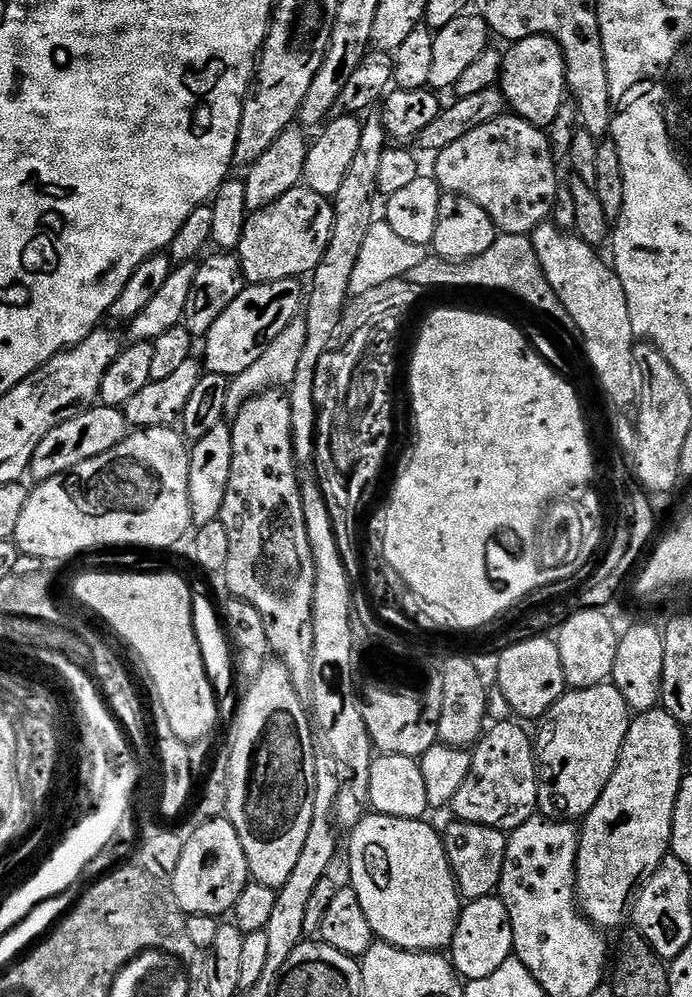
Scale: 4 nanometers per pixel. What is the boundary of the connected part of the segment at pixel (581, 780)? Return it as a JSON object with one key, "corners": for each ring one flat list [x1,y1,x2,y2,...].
{"corners":[[605,682,593,688,577,688,565,691,564,696,553,706,550,713,553,724,538,736,538,779,540,789,536,799,539,811,548,818,583,818,598,802,602,790,610,782,624,739,628,736,630,709,626,698,617,690,615,684]]}

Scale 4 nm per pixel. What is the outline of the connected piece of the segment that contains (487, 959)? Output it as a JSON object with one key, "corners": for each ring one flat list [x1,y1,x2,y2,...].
{"corners":[[499,895,467,901,456,922,456,933,450,945,450,959,457,973,465,981,486,978,494,974,502,962,513,959,513,956,510,914]]}

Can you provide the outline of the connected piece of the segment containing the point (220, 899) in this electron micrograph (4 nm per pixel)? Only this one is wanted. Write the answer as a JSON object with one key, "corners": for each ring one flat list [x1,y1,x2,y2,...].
{"corners":[[208,824,208,828,193,827,192,837,183,841,184,848,178,862,176,882,170,887,174,903,181,912,188,916,223,916,235,909,240,895,250,883,250,873,246,862,246,850,242,846,241,829,233,824]]}

